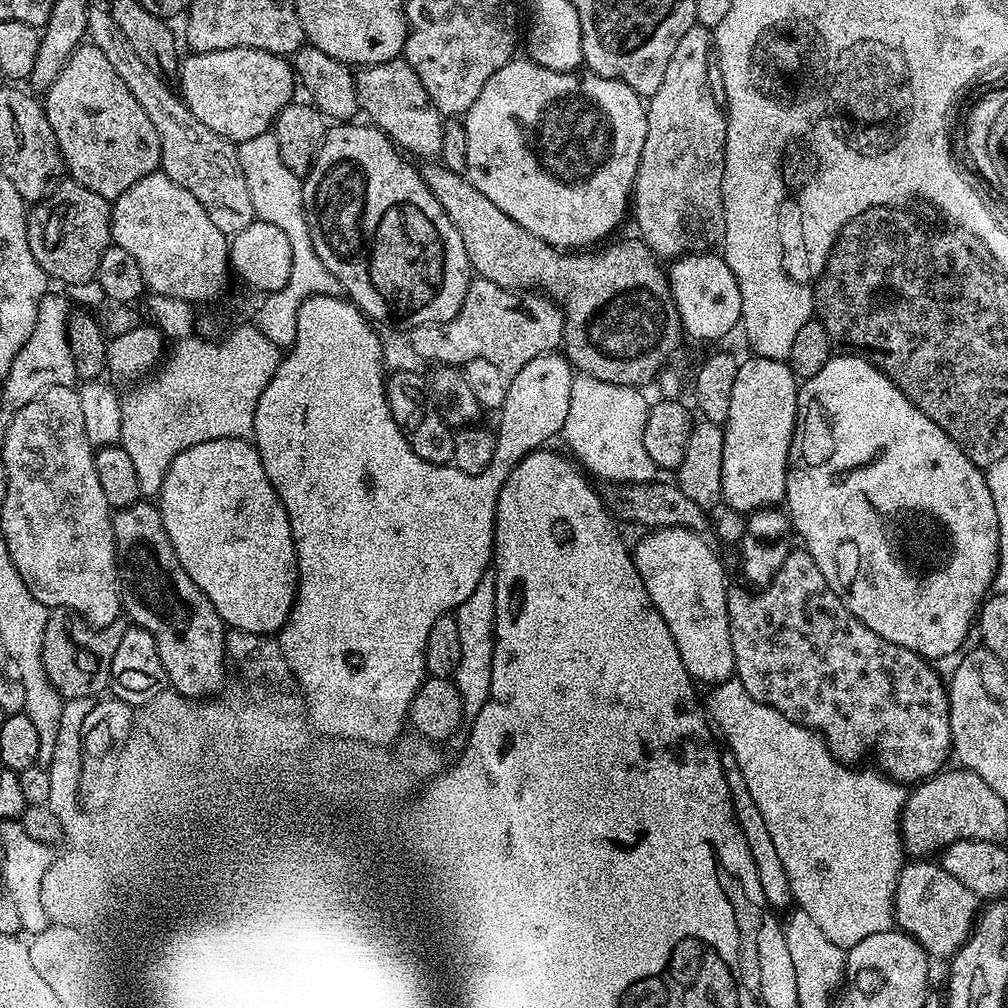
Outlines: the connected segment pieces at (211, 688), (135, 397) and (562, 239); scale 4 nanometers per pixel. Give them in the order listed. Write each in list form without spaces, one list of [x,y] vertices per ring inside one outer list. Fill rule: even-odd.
[[[137,502],[128,508],[121,508],[113,515],[112,529],[116,539],[116,566],[123,611],[126,616],[128,612],[133,625],[145,628],[154,638],[171,691],[187,696],[193,702],[215,697],[219,693],[216,691],[224,684],[226,625],[214,610],[210,598],[206,598],[206,594],[194,586],[190,574],[182,570],[178,554],[174,554],[174,546],[170,546],[170,534],[166,534],[159,507],[152,502]]]
[[[274,341],[271,346],[268,346],[268,350],[260,350],[260,358],[242,362],[242,366],[240,364],[234,366],[234,370],[228,370],[226,376],[162,376],[156,384],[150,386],[139,383],[128,396],[126,394],[123,397],[120,445],[134,461],[140,490],[145,497],[152,498],[159,493],[170,462],[190,446],[216,441],[218,438],[249,439],[254,434],[254,413],[258,406],[258,399],[269,385],[270,378],[276,373],[282,359],[280,350],[279,345]]]
[[[513,58],[506,66],[502,66],[502,70],[498,70],[498,74],[492,75],[486,86],[482,86],[482,94],[474,98],[474,106],[470,106],[470,110],[464,113],[462,119],[466,130],[468,181],[478,186],[478,190],[482,190],[482,194],[486,194],[486,198],[490,198],[490,202],[494,202],[494,206],[502,210],[502,214],[514,218],[518,226],[530,230],[530,234],[542,238],[547,244],[552,244],[561,250],[584,250],[589,246],[599,245],[609,239],[607,236],[623,222],[624,215],[629,215],[632,188],[636,185],[638,174],[638,162],[642,158],[642,146],[646,142],[648,110],[645,101],[634,90],[630,90],[626,82],[614,78],[602,78],[587,70],[575,72],[546,70],[546,66],[538,66],[530,59]]]

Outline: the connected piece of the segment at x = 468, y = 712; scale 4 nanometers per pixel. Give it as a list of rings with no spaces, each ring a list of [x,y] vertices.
[[[489,570],[482,574],[474,594],[454,609],[458,622],[458,639],[462,646],[462,662],[458,662],[455,674],[456,688],[460,691],[465,721],[470,722],[486,706],[490,694],[490,670],[494,662],[494,638],[496,637],[496,573]]]

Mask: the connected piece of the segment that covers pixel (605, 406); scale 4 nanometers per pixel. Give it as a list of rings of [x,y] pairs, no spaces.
[[[583,374],[573,379],[570,390],[570,410],[566,414],[562,436],[563,439],[568,439],[568,444],[572,447],[571,455],[593,477],[601,476],[601,481],[613,484],[645,484],[647,480],[657,475],[656,463],[650,458],[650,454],[646,454],[644,445],[644,431],[650,404],[649,401],[644,401],[644,396],[640,392],[643,391],[639,387],[618,386]]]

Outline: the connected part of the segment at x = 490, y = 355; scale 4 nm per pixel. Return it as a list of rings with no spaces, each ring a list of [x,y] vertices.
[[[473,279],[472,284],[468,287],[466,298],[462,302],[462,306],[458,310],[458,314],[454,314],[454,318],[450,318],[450,322],[442,322],[441,324],[423,324],[417,328],[411,329],[412,336],[412,352],[416,356],[421,356],[424,360],[437,360],[435,363],[440,366],[465,366],[472,359],[486,359],[492,362],[502,373],[511,374],[522,370],[522,366],[526,366],[526,362],[530,362],[534,358],[544,356],[548,352],[556,352],[564,342],[564,309],[557,304],[555,300],[544,294],[525,294],[520,290],[509,290],[507,288],[499,288],[494,282],[489,280]]]

